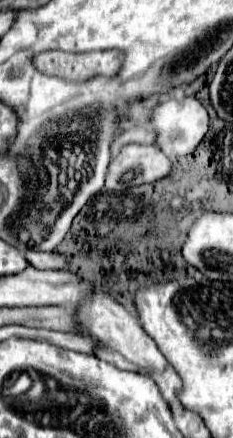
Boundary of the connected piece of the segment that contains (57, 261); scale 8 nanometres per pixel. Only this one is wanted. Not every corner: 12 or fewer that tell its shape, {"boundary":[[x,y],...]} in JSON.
{"boundary":[[27,251],[25,259],[37,269],[63,269],[59,253]]}

